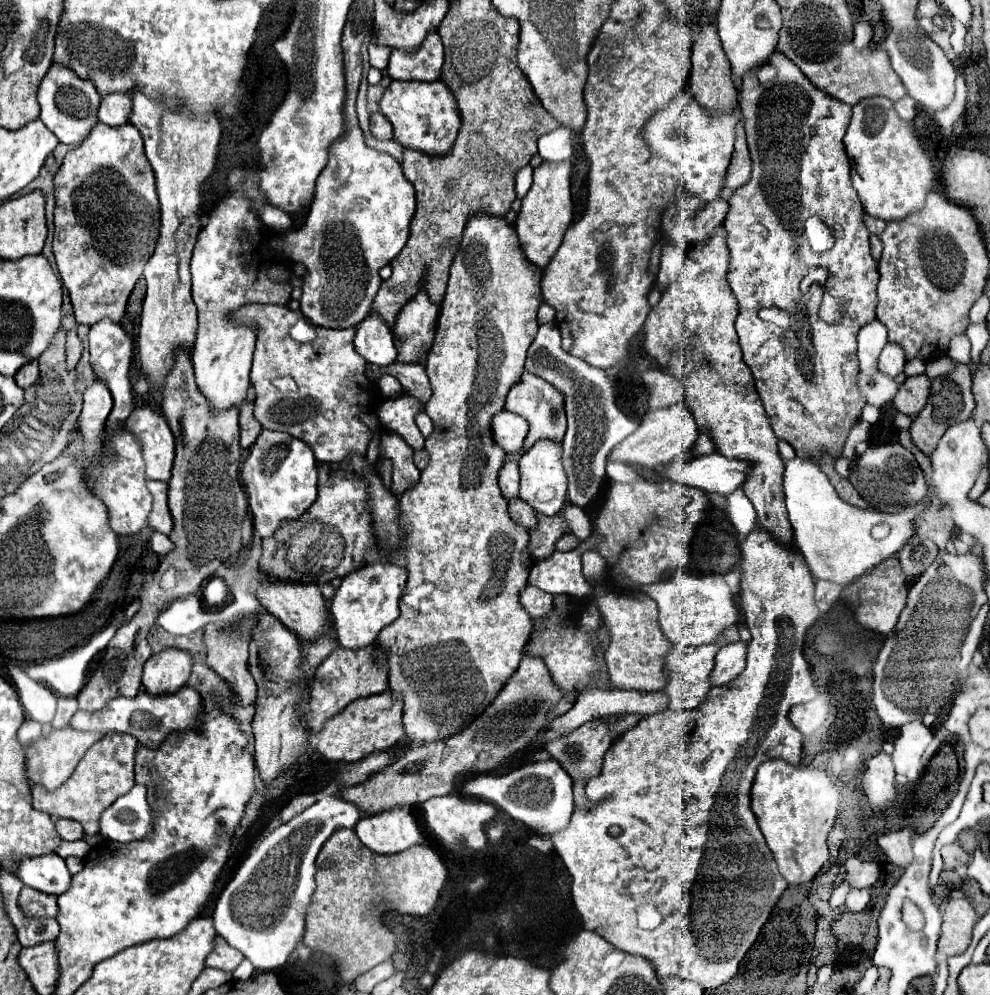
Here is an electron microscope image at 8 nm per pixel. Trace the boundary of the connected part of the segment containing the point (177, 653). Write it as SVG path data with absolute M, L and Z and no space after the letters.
M164 648L144 664L142 684L150 694L176 692L188 682L192 672L192 654L180 648Z

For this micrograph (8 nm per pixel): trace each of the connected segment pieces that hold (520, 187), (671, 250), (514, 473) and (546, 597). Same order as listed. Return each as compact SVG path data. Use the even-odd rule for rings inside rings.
M530 165L521 168L516 174L516 199L512 203L511 209L519 212L521 208L522 199L527 194L533 182L534 169Z
M674 242L666 244L662 248L662 258L660 258L660 272L658 272L658 284L662 290L666 290L678 276L682 262L684 262L684 248L676 246Z
M506 458L500 472L498 472L498 482L502 488L504 498L516 498L518 496L518 482L520 482L520 472L518 472L518 462L512 458Z
M528 584L522 592L520 592L520 602L522 606L528 610L530 618L540 618L544 616L550 608L552 608L552 594Z

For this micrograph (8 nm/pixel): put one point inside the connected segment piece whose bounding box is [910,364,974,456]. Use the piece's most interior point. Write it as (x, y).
(950, 401)

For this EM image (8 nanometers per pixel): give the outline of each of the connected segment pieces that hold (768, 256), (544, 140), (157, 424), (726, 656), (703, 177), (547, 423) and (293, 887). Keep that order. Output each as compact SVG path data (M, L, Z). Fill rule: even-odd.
M772 54L770 64L778 72L772 82L760 84L756 72L748 72L742 78L740 92L744 128L752 156L752 178L728 200L730 210L724 220L732 258L728 282L740 306L736 332L740 338L744 362L754 374L756 390L766 408L776 438L788 442L796 450L796 456L804 460L814 460L820 454L828 454L836 460L842 454L850 430L860 420L862 408L866 406L864 396L860 396L860 390L856 388L856 332L868 324L868 320L876 318L878 304L878 270L870 256L870 230L864 224L866 212L856 190L852 188L850 160L842 142L852 118L852 106L820 92L784 54ZM812 216L818 216L828 228L840 224L846 236L836 240L830 250L814 252L804 238L804 222ZM818 266L830 270L832 286L846 286L846 298L850 302L848 314L832 324L818 316L818 302L814 302L814 294L810 294L810 290L804 292L802 288L808 270ZM762 308L780 308L788 312L790 326L780 328L770 326L770 322L756 320L756 312Z
M558 126L556 130L540 136L538 154L548 162L562 162L574 154L574 130Z
M136 408L124 422L142 448L146 478L168 482L174 460L174 436L162 414L150 408Z
M742 640L720 648L720 652L716 654L716 666L712 670L712 686L722 686L734 680L746 666L746 652L748 644Z
M682 90L666 108L656 112L656 116L652 116L648 124L644 124L642 138L648 148L652 148L652 154L668 160L678 168L680 181L683 181L687 190L702 198L704 202L712 202L724 188L726 170L734 152L736 122L736 114L704 114L704 110L696 104L694 96L688 90Z
M524 372L522 378L510 388L508 396L506 396L506 408L510 412L520 414L522 418L528 420L530 424L530 432L524 440L524 448L518 452L518 456L528 450L536 440L540 438L550 438L554 442L562 442L564 432L566 432L566 414L564 414L564 402L562 402L562 394L558 394L556 388L552 388L548 382L544 382L542 378Z
M324 796L310 808L306 808L302 814L294 816L290 822L278 826L274 832L270 832L264 842L240 864L234 878L228 882L228 886L222 890L216 908L214 908L214 928L216 932L236 950L240 950L256 970L270 972L284 966L290 958L290 954L296 950L298 942L304 936L304 922L308 914L310 896L314 892L314 874L316 874L316 856L322 848L322 844L332 836L338 828L354 828L360 820L360 810L346 802L340 796Z

